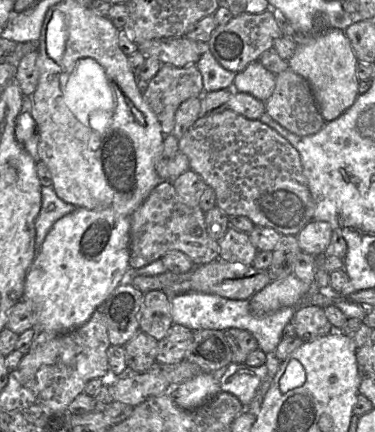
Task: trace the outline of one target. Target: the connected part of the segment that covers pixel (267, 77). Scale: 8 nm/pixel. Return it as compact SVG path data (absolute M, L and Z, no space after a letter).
M254 61L236 74L232 89L248 93L266 102L272 95L275 85L276 75L267 70L259 61Z

